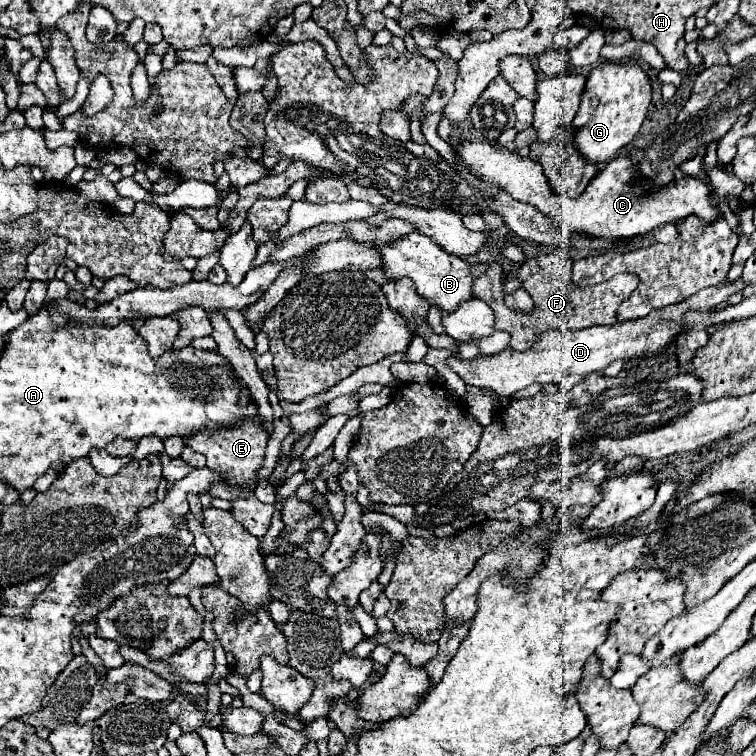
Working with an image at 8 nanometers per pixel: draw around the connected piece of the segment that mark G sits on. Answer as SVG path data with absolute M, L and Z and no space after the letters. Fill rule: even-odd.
M635 59L625 63L599 63L587 77L583 103L573 127L577 129L575 145L585 159L601 165L613 159L641 129L651 103L651 81Z

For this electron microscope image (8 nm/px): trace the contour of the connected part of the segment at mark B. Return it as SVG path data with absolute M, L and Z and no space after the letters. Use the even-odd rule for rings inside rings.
M411 233L411 235L405 235L403 239L383 243L381 253L383 253L383 273L387 279L401 279L401 277L413 279L417 293L447 313L455 311L463 301L469 301L475 297L473 281L481 277L483 271L487 271L483 263L469 265L467 261L455 255L447 255L447 251L443 251L437 243L433 243L421 233Z

